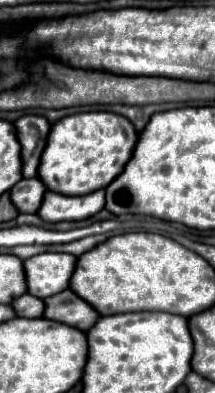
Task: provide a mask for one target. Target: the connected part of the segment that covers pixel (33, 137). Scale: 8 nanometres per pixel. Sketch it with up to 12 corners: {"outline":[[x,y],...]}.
{"outline":[[22,115],[16,123],[24,177],[38,177],[50,121]]}

